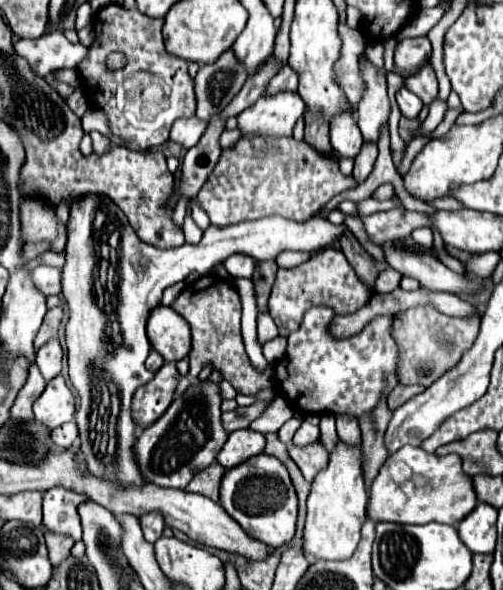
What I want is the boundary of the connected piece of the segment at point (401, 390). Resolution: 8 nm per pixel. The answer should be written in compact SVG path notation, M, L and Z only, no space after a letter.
M398 384L398 388L394 388L394 392L390 392L390 396L388 396L388 408L396 410L398 406L408 402L410 398L414 398L422 390L424 390L422 386L402 386L402 384Z

